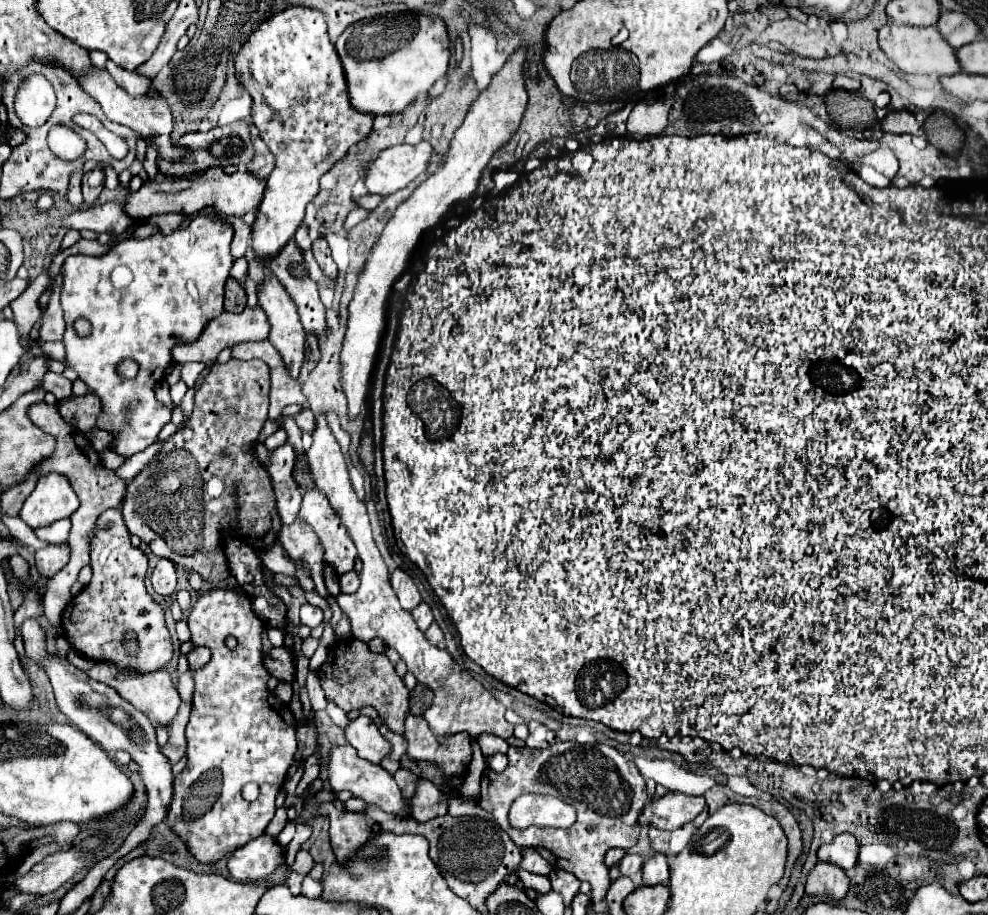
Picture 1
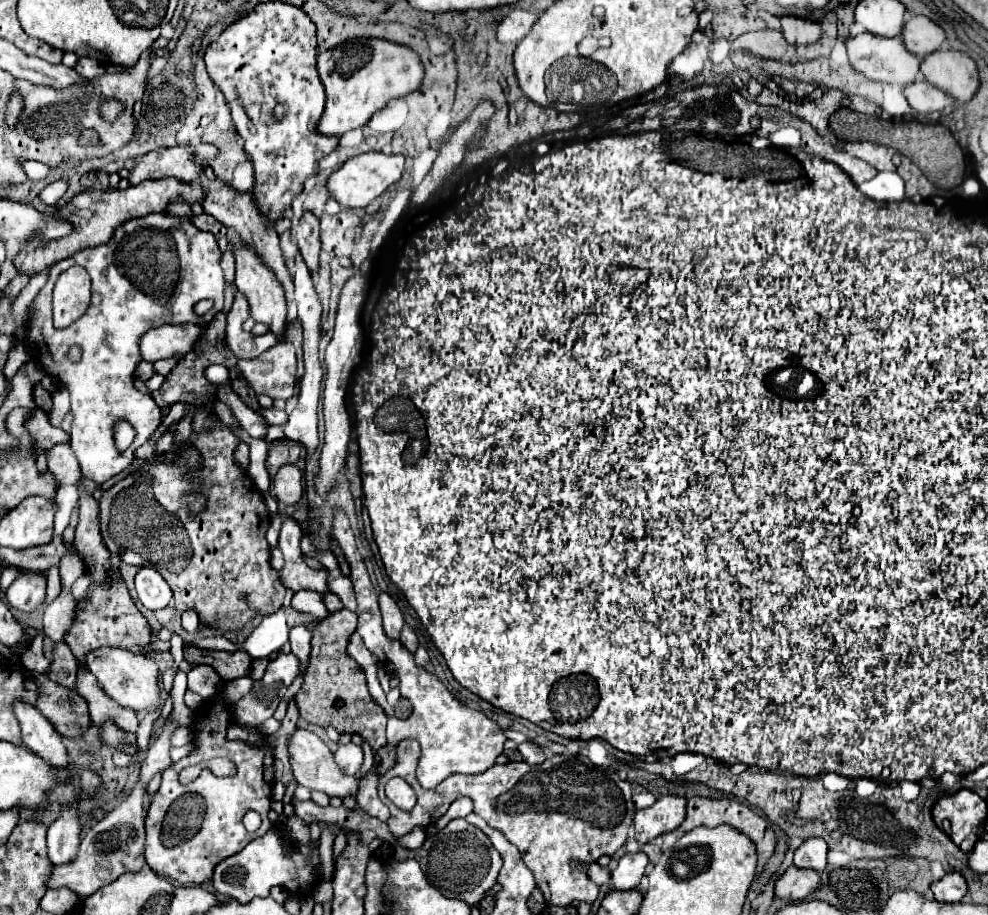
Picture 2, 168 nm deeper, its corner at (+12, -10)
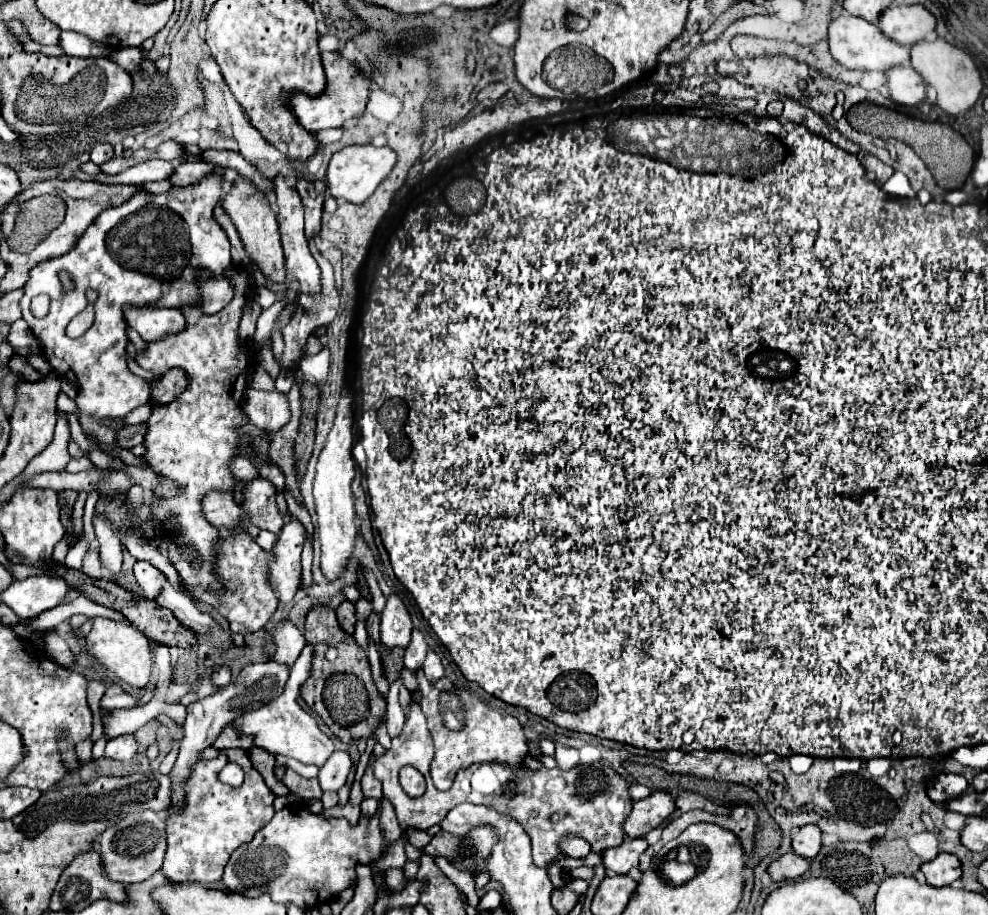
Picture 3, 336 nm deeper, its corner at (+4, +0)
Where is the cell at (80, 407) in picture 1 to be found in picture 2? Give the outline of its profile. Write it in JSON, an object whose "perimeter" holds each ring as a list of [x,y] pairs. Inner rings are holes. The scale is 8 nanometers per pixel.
{"perimeter":[[[41,382],[37,386],[33,386],[33,400],[35,400],[37,408],[51,412],[51,394],[41,386]]]}

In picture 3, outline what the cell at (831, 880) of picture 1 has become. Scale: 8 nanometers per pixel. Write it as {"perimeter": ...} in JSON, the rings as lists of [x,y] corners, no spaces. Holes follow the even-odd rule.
{"perimeter":[[[789,852],[785,856],[781,856],[779,860],[775,860],[769,866],[769,876],[775,882],[783,882],[783,880],[795,880],[799,876],[803,876],[807,870],[811,868],[811,862]]]}

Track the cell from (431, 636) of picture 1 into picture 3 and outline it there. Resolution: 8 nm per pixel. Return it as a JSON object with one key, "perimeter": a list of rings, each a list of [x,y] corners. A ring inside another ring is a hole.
{"perimeter":[[[433,650],[427,652],[427,658],[423,662],[423,672],[425,672],[427,680],[431,680],[431,682],[433,680],[439,680],[443,676],[443,664],[441,664],[439,656]]]}

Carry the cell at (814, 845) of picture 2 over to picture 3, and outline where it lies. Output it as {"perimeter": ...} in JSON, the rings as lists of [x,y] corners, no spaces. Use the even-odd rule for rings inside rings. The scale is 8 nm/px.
{"perimeter":[[[807,824],[793,836],[793,850],[803,858],[815,858],[821,850],[821,830],[815,824]]]}

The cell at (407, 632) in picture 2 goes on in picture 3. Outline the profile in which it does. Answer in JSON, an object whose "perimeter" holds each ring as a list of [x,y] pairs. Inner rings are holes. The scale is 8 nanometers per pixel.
{"perimeter":[[[413,628],[411,642],[405,648],[405,666],[411,670],[417,670],[425,660],[425,652],[427,652],[427,642],[425,642],[423,634],[417,628]]]}

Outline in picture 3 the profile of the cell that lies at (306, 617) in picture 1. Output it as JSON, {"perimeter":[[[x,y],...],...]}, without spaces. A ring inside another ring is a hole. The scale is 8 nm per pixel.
{"perimeter":[[[305,644],[305,648],[301,650],[299,658],[295,660],[295,664],[291,668],[291,676],[285,684],[283,694],[279,698],[275,698],[273,702],[269,702],[267,706],[239,716],[235,720],[235,728],[243,734],[253,734],[255,744],[269,750],[271,754],[283,754],[283,756],[295,758],[303,764],[313,764],[313,766],[321,768],[325,764],[325,760],[335,752],[335,744],[325,732],[321,732],[321,728],[317,726],[317,720],[299,706],[299,688],[309,678],[311,668],[313,668],[313,646]]]}

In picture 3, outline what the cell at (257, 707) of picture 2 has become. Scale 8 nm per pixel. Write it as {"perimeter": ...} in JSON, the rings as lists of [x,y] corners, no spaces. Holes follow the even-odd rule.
{"perimeter":[[[275,660],[261,662],[261,664],[249,664],[241,670],[237,680],[233,680],[229,686],[221,688],[213,696],[207,696],[207,698],[197,700],[197,702],[187,706],[187,720],[183,726],[185,738],[181,742],[181,748],[179,748],[179,758],[171,770],[171,800],[175,804],[185,802],[183,800],[183,782],[189,778],[189,768],[199,760],[197,758],[199,752],[215,742],[215,738],[219,736],[219,732],[225,724],[235,720],[237,716],[243,716],[245,712],[251,712],[251,710],[257,710],[257,708],[269,704],[269,700],[275,700],[281,694],[281,688],[285,686],[287,678],[289,678],[287,664],[279,664]]]}

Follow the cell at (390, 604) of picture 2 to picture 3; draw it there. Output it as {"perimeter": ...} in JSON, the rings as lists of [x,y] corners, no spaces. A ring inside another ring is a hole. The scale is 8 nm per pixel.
{"perimeter":[[[391,594],[381,614],[381,642],[385,646],[405,648],[411,640],[411,630],[413,630],[413,622],[403,600],[397,594]]]}

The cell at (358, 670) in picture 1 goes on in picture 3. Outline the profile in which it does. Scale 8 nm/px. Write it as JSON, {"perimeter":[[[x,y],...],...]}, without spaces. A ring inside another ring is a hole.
{"perimeter":[[[313,606],[305,622],[305,638],[315,648],[313,674],[301,686],[301,698],[311,710],[315,710],[331,732],[343,742],[357,738],[371,738],[385,716],[385,698],[379,694],[367,652],[355,644],[355,640],[339,626],[335,610],[329,606]]]}

